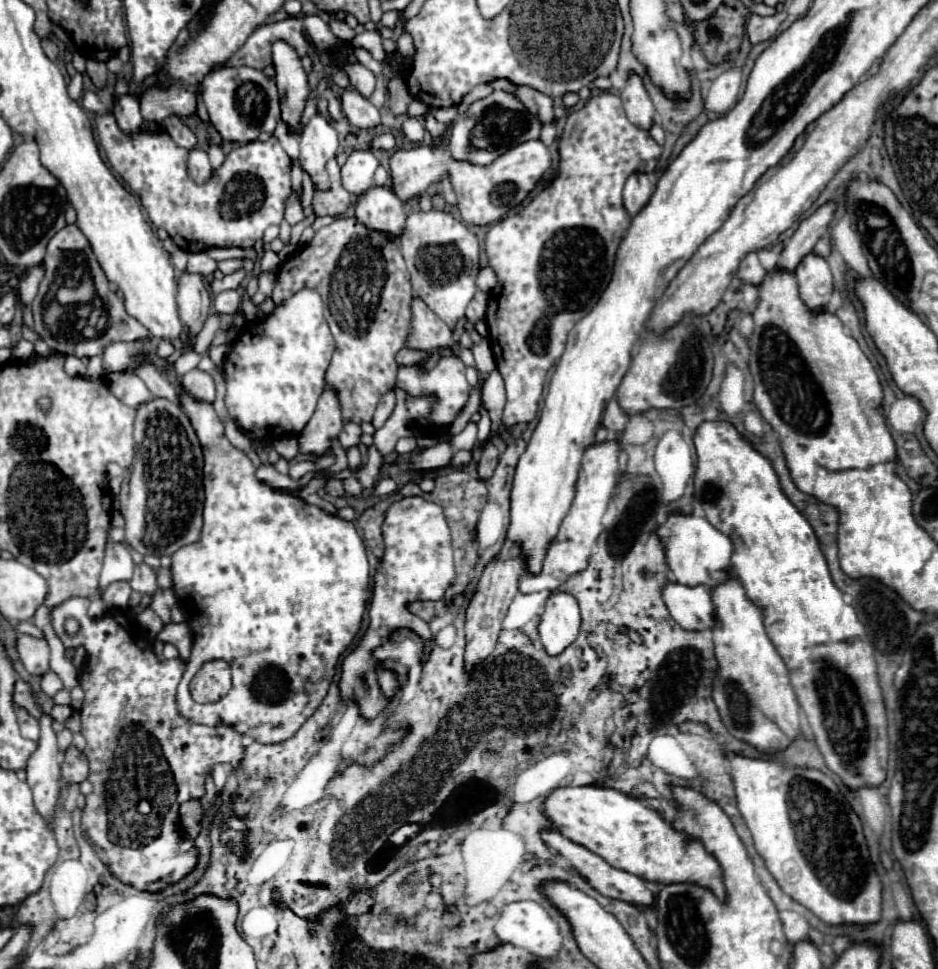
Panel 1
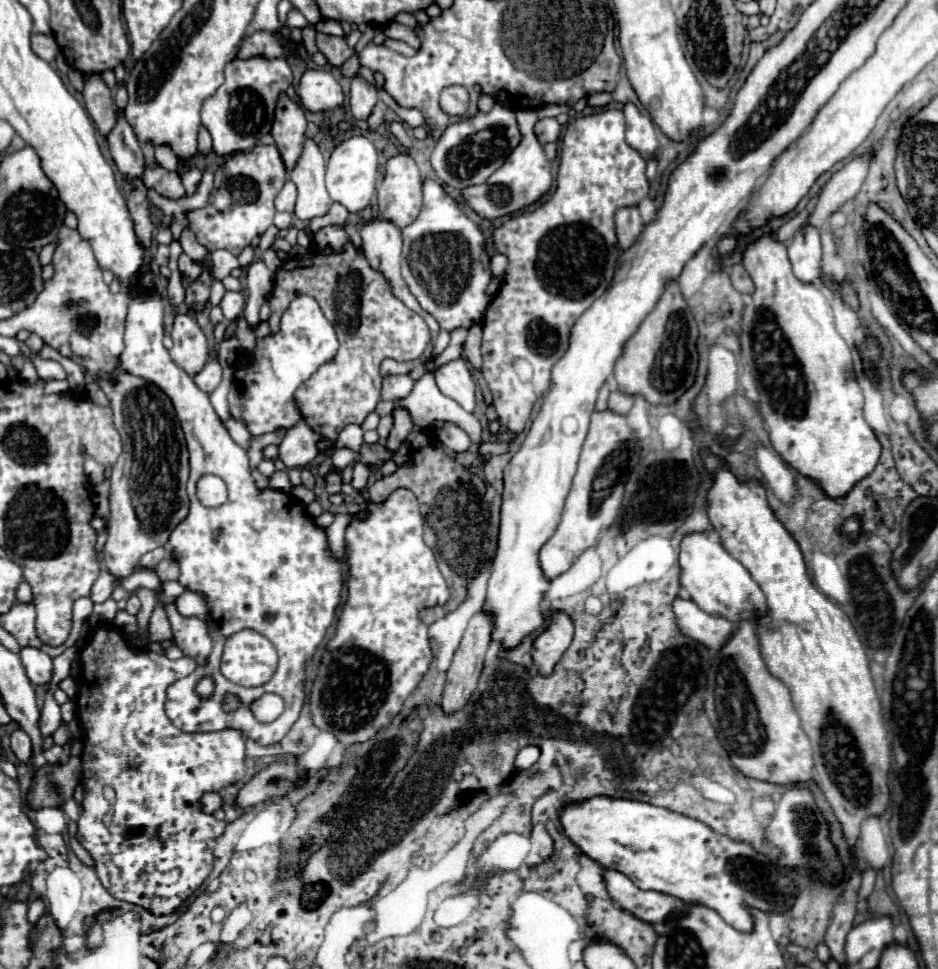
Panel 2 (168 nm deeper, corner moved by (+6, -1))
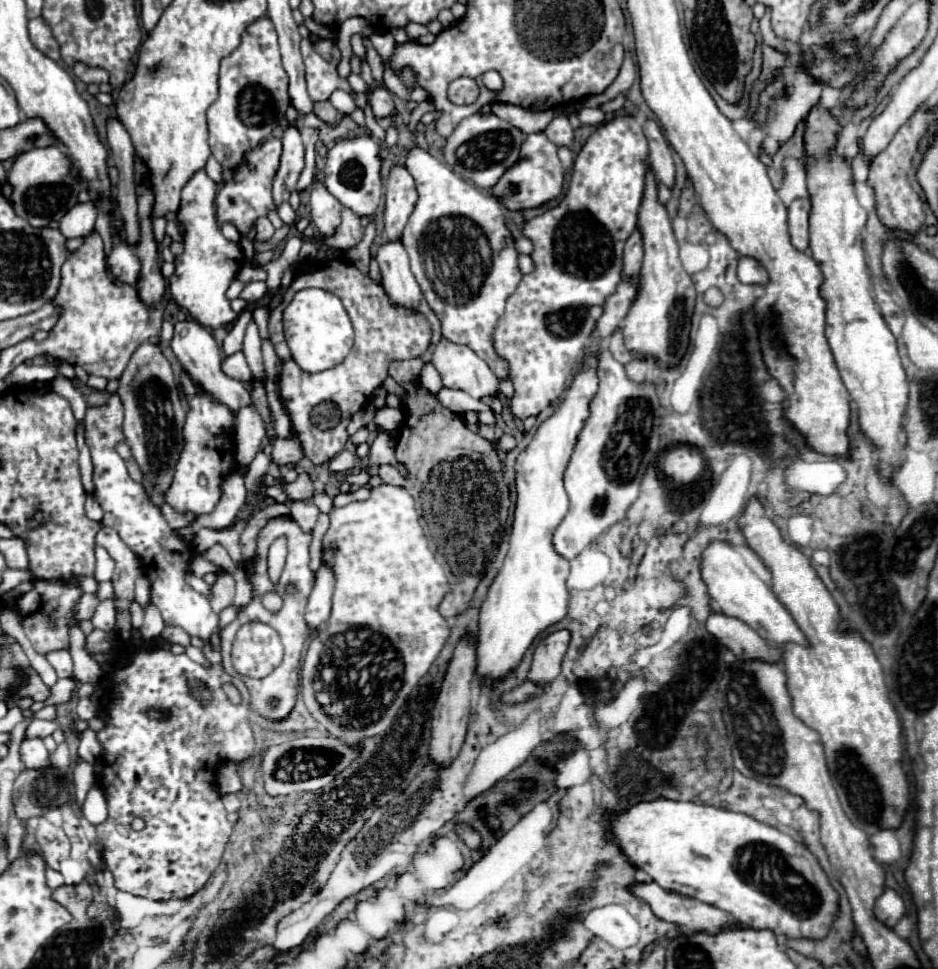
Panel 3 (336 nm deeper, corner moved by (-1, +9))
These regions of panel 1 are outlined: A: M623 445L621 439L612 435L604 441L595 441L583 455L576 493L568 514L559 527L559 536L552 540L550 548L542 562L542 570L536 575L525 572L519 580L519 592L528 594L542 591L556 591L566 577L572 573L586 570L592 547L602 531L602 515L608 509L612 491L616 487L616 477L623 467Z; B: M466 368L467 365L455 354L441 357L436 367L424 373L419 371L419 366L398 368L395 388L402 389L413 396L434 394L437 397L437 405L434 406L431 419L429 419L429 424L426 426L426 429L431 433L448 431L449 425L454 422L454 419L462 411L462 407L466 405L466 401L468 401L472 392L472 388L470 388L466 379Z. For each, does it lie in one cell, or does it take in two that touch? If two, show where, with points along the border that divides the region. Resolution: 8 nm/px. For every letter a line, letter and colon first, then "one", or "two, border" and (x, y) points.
A: one
B: one

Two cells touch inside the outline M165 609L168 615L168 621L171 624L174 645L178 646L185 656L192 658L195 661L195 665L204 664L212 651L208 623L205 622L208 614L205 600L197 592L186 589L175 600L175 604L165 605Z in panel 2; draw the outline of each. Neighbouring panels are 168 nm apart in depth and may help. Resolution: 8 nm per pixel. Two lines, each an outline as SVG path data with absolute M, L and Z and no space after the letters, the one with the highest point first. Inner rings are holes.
M187 589L175 600L175 606L181 616L184 617L195 617L205 620L208 614L208 609L202 596Z
M175 604L165 605L173 642L195 665L204 664L212 651L208 623L201 618L181 616Z

